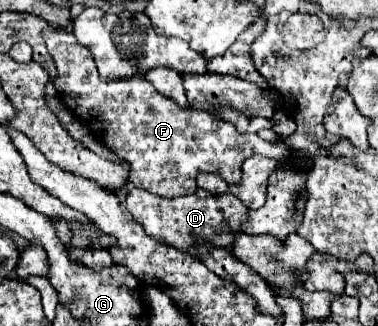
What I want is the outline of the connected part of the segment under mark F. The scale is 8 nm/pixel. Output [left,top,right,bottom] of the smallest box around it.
[42,29,290,197]

